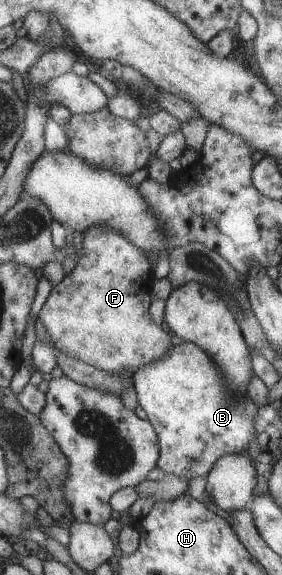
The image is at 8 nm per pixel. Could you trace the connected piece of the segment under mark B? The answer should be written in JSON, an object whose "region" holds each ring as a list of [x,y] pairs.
{"region":[[[183,341],[178,346],[172,346],[158,362],[138,368],[130,378],[138,405],[144,410],[148,422],[156,432],[159,446],[156,466],[164,473],[186,479],[205,477],[218,458],[246,451],[252,436],[260,429],[254,421],[254,408],[247,394],[230,388],[212,358],[192,342]]]}

